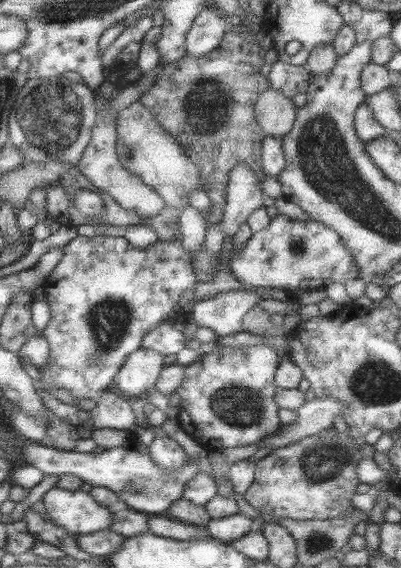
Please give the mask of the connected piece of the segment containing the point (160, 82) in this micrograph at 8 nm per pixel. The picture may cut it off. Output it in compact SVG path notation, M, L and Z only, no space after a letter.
M241 25L229 27L216 49L200 57L183 56L176 62L166 64L156 74L152 86L138 97L138 103L150 110L160 128L171 133L176 142L182 146L184 154L196 164L200 179L203 181L200 189L210 200L210 207L200 211L204 214L206 228L221 220L228 172L238 164L257 170L260 167L260 145L264 136L258 128L253 103L261 91L269 88L268 80L259 72L264 64L260 58L260 50L256 38L252 37L252 33L245 27Z

